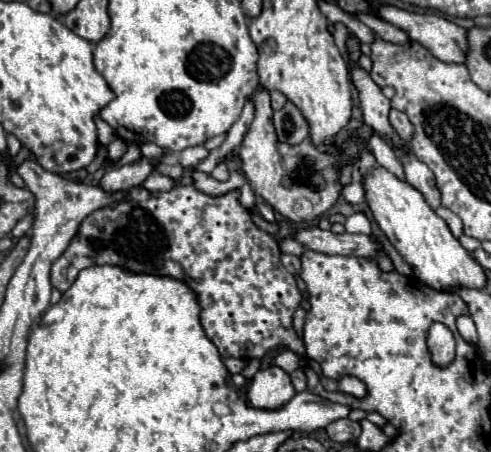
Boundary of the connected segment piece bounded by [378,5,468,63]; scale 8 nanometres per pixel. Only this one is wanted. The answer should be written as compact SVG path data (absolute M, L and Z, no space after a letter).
M384 5L378 9L378 17L392 23L392 25L398 25L400 29L408 31L410 39L422 43L434 57L438 57L440 61L444 63L466 63L466 55L468 55L468 37L466 37L466 29L448 21L448 19L442 19L438 15L426 15L422 17L420 13L410 13L410 11L404 11L404 9L396 9L396 7L390 7L390 5Z

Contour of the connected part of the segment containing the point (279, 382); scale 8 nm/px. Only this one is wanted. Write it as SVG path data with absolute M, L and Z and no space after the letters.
M280 367L260 369L248 389L248 407L254 409L280 409L294 397L294 387L290 383L288 373Z

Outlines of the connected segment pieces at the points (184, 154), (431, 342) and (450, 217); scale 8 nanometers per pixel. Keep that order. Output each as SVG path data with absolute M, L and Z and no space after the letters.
M202 145L188 147L188 149L180 151L180 155L178 155L178 163L180 163L182 167L194 167L194 165L198 165L206 155L208 155L208 151L206 151Z
M432 323L426 343L428 343L428 351L434 365L444 367L454 360L455 337L446 325Z
M440 207L440 209L436 209L436 213L446 221L446 225L450 227L450 231L452 231L454 237L460 237L460 235L462 235L462 221L460 221L450 209Z

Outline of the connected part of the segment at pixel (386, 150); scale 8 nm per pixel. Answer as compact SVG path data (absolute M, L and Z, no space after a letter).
M372 135L368 139L368 145L376 157L376 163L380 167L386 167L388 171L392 171L398 179L404 179L404 169L400 165L400 161L394 157L394 151L390 149L390 145L380 137L380 135Z

